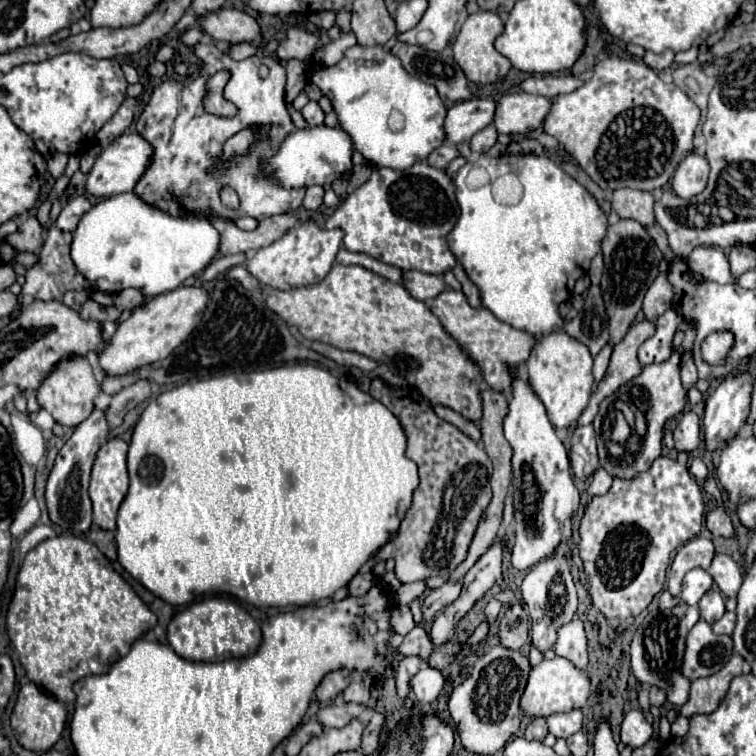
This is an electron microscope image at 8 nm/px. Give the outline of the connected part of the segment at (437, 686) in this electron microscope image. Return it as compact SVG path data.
M426 664L420 666L420 672L412 678L412 692L420 702L434 702L444 690L444 676L440 670Z

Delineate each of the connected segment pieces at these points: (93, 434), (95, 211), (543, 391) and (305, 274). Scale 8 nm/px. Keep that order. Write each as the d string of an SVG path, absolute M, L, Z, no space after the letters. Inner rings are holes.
M94 410L68 438L68 442L62 446L62 450L56 456L54 468L50 472L48 484L46 484L46 504L50 520L62 526L64 530L72 530L72 534L82 534L92 524L92 502L88 496L88 482L90 482L90 470L96 458L96 452L102 446L102 440L108 436L108 418L104 410Z
M134 192L116 194L100 204L92 206L74 230L72 240L72 260L76 268L92 282L96 290L120 292L124 288L138 288L144 296L158 296L168 290L178 288L186 278L202 272L220 250L220 234L206 218L174 218L152 206L146 206Z
M552 332L548 336L542 336L526 362L528 374L530 374L530 388L536 392L538 400L544 404L546 414L554 428L568 428L574 426L580 418L580 412L584 412L590 394L592 394L592 356L588 348L564 332Z
M308 220L304 224L294 226L290 232L286 232L280 240L272 242L270 246L260 248L246 262L246 268L260 284L268 284L276 290L290 290L300 284L312 286L312 284L318 284L320 280L324 280L324 276L328 276L328 272L336 260L342 236L344 236L344 232L338 228L322 230L314 220ZM290 272L292 272L292 276L290 276Z

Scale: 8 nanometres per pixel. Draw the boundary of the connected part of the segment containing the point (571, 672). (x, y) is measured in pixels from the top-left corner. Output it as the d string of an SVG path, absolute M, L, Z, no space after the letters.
M564 658L542 660L538 666L532 668L532 672L528 676L526 690L520 698L520 708L530 718L552 716L558 712L570 712L574 708L582 708L588 700L588 694L590 694L590 680L572 662L568 662Z

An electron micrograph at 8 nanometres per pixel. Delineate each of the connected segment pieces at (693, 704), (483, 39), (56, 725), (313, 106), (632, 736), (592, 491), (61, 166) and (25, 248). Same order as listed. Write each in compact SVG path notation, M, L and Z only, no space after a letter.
M734 654L730 662L716 674L704 678L704 680L694 680L690 688L690 698L688 702L680 708L680 714L690 718L696 712L712 712L720 704L720 700L726 696L730 680L738 674L748 674L750 664L740 654Z
M474 12L462 24L460 36L454 42L452 50L454 50L456 64L464 70L464 74L470 82L474 82L474 84L494 84L498 80L504 80L508 76L508 72L512 70L510 60L504 58L494 48L494 40L496 40L496 36L500 36L500 32L504 32L504 24L492 12Z
M32 682L20 688L16 704L14 704L14 712L12 712L12 728L14 728L18 742L26 750L34 750L34 752L50 750L56 744L56 740L60 738L64 726L66 726L66 706L60 700L44 694Z
M314 100L308 102L308 104L302 108L302 116L306 118L306 122L308 122L310 126L318 126L318 124L324 122L324 112L322 112L320 104L314 102Z
M630 710L624 716L622 742L626 746L630 746L632 750L646 746L652 740L652 734L654 734L654 730L652 730L650 722L646 722L646 718L644 718L644 714L640 710Z
M598 468L590 480L590 486L588 486L588 494L590 496L604 496L612 486L612 476L604 470L604 468Z
M56 154L48 160L48 172L52 178L60 178L66 170L66 164L68 164L68 156L66 154Z
M30 216L24 220L14 234L4 238L8 244L12 244L18 252L38 252L44 244L44 226L36 220L36 216Z

